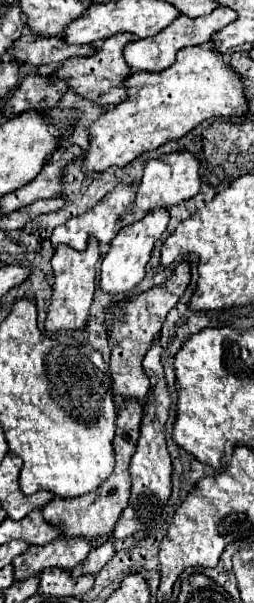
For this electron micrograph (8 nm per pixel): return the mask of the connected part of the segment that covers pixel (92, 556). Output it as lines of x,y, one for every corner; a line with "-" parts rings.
106,540
104,544
100,544
100,546
96,546
96,548
90,550
86,562
80,562
80,564
72,570
72,576
78,578
78,576
82,576
82,574
98,574
100,568
102,568
112,556
114,556
114,544
112,544
112,540

